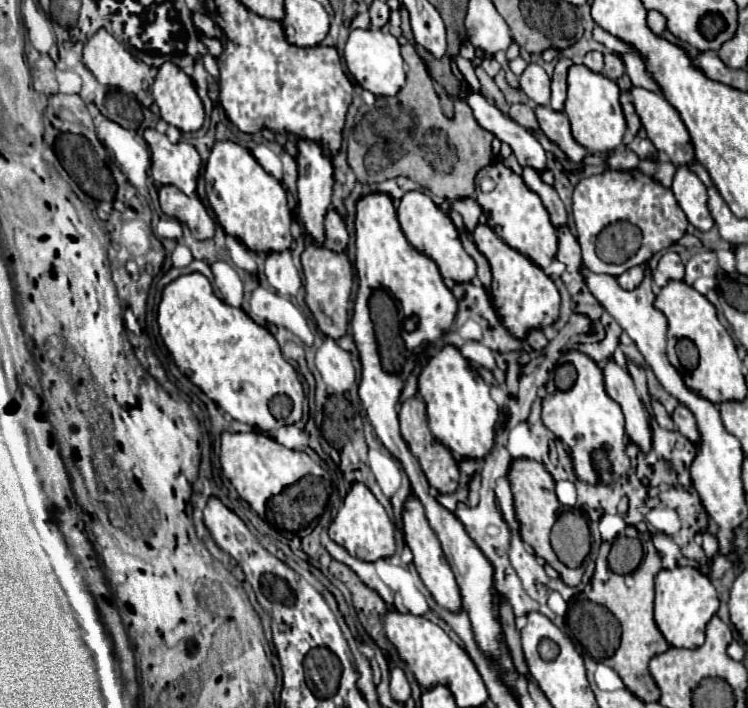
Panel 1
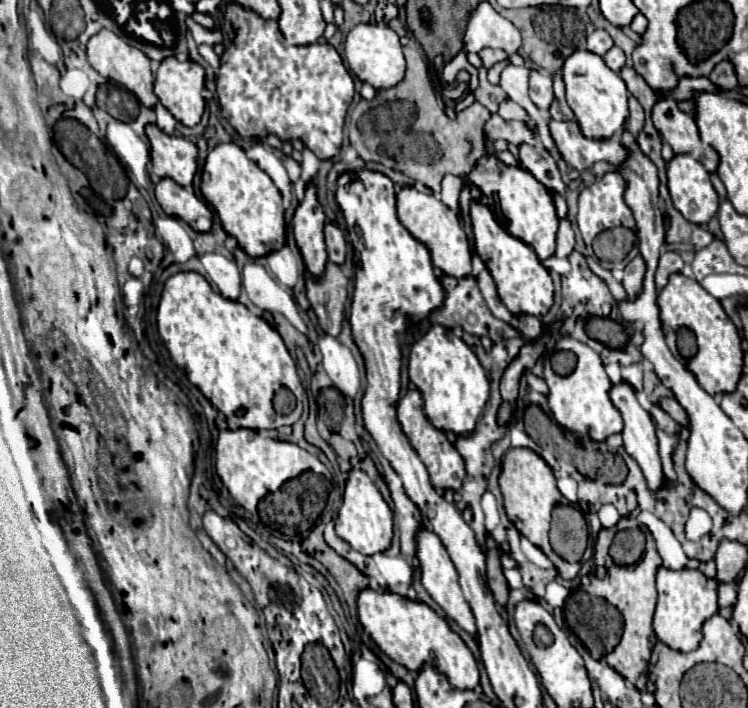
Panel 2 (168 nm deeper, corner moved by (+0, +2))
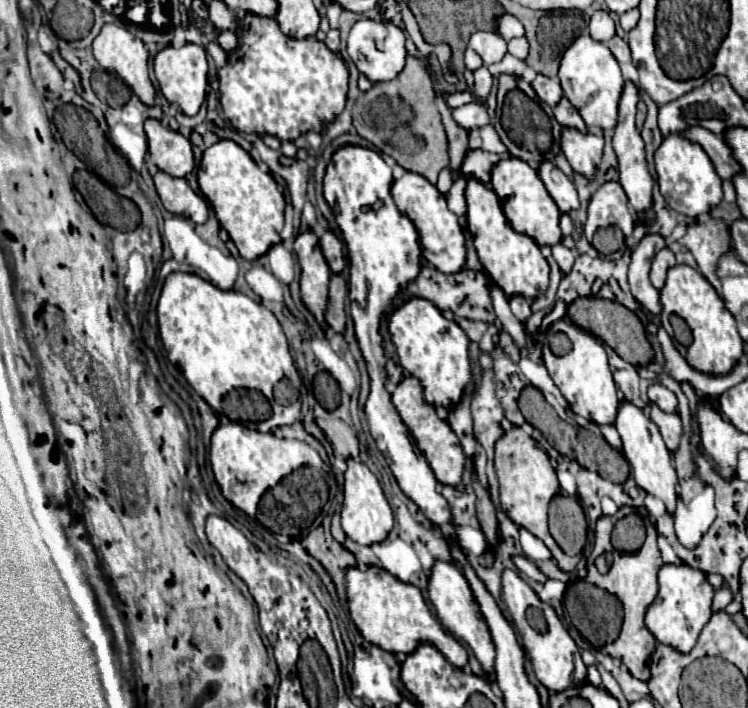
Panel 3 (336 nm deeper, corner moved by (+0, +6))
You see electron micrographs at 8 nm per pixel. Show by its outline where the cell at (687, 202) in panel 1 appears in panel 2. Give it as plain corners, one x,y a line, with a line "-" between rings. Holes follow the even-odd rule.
674,155
668,161
666,173
668,173
668,189
670,189
672,205
682,213
682,217
686,221
704,225
718,213
718,207
720,207
718,193
712,187
710,173
704,169
704,165
700,165
700,161
696,161
694,157
688,157
688,155

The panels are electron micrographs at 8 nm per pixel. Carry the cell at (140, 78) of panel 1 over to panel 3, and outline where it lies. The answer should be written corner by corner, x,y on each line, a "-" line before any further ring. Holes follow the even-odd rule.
104,25
102,31
98,33
98,37
92,43
92,51
94,51
94,59
106,69
106,71
114,71
117,76
127,85
132,87
132,91
140,97
140,101
144,105
154,105
154,97
156,97
156,89
150,81
148,75
148,51
144,47
144,43
134,37
130,31
126,31
124,27
118,25

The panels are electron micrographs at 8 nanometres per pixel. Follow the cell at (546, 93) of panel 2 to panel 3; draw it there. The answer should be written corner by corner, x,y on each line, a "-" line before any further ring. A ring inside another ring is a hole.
536,75
536,79
532,81
532,87
536,91
536,95
548,103
550,107
554,107
560,97
562,97
562,87
560,87
560,81
558,79
550,79
546,75

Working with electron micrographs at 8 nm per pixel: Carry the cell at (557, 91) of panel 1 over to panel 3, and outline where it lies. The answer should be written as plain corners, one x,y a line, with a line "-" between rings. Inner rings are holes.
566,97
560,100
560,105
554,107
554,117
560,125
568,125
580,131
586,131
586,123
582,121
578,110
568,101

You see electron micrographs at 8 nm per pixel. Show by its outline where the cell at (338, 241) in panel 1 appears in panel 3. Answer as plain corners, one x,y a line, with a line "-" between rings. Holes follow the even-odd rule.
326,231
320,237
320,247
322,247
322,253
324,253
332,273
340,273
347,264
346,255
344,254
344,243
332,231

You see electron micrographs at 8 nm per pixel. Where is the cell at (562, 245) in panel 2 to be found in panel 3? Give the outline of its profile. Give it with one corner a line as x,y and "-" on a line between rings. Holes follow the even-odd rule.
556,243
556,245
552,247
552,255
554,255
556,263
560,265
562,273
568,273
568,271
572,269
572,263
574,263
574,253
572,253
568,247
564,247
562,243

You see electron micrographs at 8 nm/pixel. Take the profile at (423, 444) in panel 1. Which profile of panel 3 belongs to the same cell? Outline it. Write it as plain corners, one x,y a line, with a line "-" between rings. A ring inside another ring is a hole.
404,377
392,395
392,403
394,403
398,415
402,417
404,425
410,429
418,449
424,453
424,457
426,457
428,465
432,467
436,479
442,485
458,485
462,479
462,473
464,473
466,455
460,447
456,433
452,433
450,425
446,421
442,421
436,415
436,409
424,401
424,391
422,391
420,381
416,381
414,377

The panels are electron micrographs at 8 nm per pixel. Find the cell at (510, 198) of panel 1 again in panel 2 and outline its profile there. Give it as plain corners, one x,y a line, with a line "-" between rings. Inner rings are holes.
484,155
474,165
474,169
470,171
468,177
472,179
474,185
478,185
482,189
482,193
496,193
498,195
500,211
502,211
508,233
512,233
520,241
528,243
540,259
554,255
556,231
558,231
558,215
556,215
554,199
548,193
548,189
544,189
544,185
540,185
540,181
536,181
536,177
532,177
532,173
528,173
522,167
504,165
494,155

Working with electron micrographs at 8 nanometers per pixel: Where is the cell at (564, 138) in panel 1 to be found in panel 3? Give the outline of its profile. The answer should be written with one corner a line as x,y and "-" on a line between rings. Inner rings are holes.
562,127
562,137
560,137
560,149
570,161
572,169
586,175
588,179
594,177
596,165
602,159
602,147
604,147
604,137
594,135
594,133
582,133
572,127

